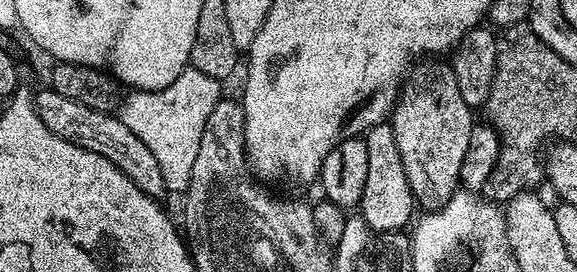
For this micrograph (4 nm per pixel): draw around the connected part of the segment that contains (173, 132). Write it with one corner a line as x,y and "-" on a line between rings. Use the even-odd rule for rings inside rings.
188,67
168,87
148,91
139,89
130,91
121,98
116,115
146,144
148,151
160,163
160,172
164,174
164,183
171,194
185,194
190,188
192,179
192,163
196,163
196,155
200,151
200,135
204,135
204,123
208,123
208,115
212,115
212,107
223,96
219,78
204,75
204,71
196,71

